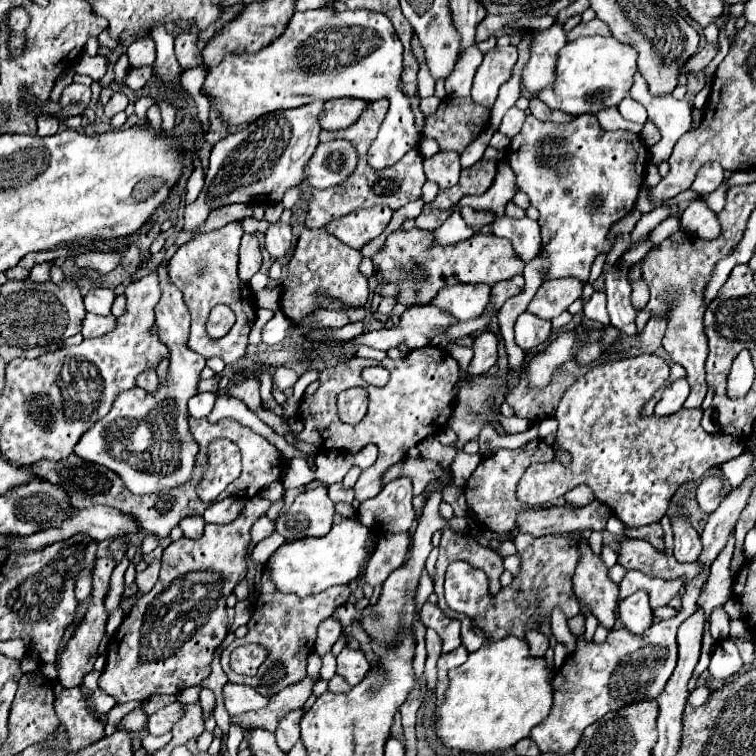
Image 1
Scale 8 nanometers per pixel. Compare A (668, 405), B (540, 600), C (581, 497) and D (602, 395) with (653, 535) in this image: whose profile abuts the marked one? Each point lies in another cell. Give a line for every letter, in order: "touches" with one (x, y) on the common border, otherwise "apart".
A: apart
B: apart
C: apart
D: touches (642, 525)

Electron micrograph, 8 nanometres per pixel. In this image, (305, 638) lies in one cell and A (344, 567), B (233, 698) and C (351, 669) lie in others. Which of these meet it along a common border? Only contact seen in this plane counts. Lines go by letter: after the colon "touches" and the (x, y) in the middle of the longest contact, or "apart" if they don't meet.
A: touches (297, 594)
B: touches (251, 688)
C: apart

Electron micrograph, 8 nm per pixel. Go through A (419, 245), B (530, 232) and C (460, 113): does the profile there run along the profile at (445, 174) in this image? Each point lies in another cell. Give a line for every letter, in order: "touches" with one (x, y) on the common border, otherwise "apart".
A: apart
B: apart
C: touches (450, 150)

